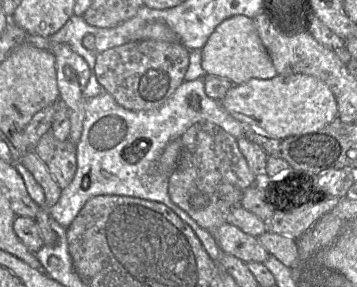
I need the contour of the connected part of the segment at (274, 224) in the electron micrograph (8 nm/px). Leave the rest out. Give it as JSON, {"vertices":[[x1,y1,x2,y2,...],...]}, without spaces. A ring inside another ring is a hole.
{"vertices":[[327,196,319,203,306,203,291,211,275,206,275,213,269,221,265,221,266,229,273,233,297,239,322,216,331,212,340,200,341,198,337,196]]}

